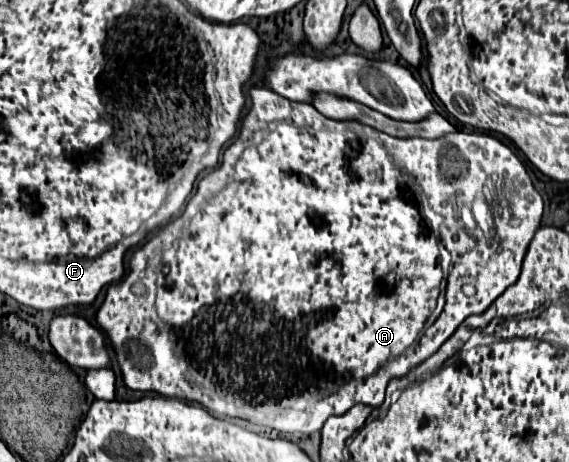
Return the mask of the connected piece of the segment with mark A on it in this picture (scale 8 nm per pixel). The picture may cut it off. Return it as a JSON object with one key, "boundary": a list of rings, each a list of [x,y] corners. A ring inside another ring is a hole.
{"boundary":[[[252,89],[250,97],[252,97],[252,107],[242,121],[238,136],[224,151],[220,167],[199,181],[195,195],[187,203],[184,213],[177,218],[178,231],[182,233],[182,239],[178,239],[170,249],[166,249],[166,253],[161,258],[156,255],[154,261],[150,261],[148,265],[142,251],[144,245],[137,248],[130,259],[128,276],[110,285],[110,289],[106,291],[104,303],[98,310],[98,323],[114,345],[116,359],[122,369],[126,387],[146,393],[155,391],[157,396],[198,403],[206,407],[212,416],[221,417],[221,419],[238,417],[256,425],[272,427],[276,431],[310,435],[320,431],[328,417],[344,415],[350,407],[358,403],[378,407],[384,401],[384,391],[388,381],[404,375],[408,369],[424,361],[424,355],[416,355],[416,351],[412,351],[412,359],[400,359],[400,355],[410,353],[406,349],[412,345],[414,337],[416,339],[420,337],[428,317],[436,309],[436,299],[440,295],[442,281],[438,244],[441,243],[450,251],[452,265],[448,273],[444,311],[434,321],[434,325],[424,331],[424,335],[432,335],[432,339],[436,339],[436,347],[444,343],[444,333],[450,337],[466,317],[484,313],[486,307],[496,297],[500,297],[508,289],[508,285],[512,285],[518,279],[522,257],[526,255],[528,243],[532,241],[534,233],[540,227],[544,203],[540,193],[534,189],[530,181],[525,162],[494,135],[460,131],[460,133],[444,135],[440,139],[420,139],[420,137],[398,139],[382,131],[376,131],[372,127],[364,127],[360,123],[326,119],[312,105],[288,101],[286,97],[276,95],[270,89]],[[144,267],[148,267],[148,271],[154,275],[154,279],[150,279],[148,283],[142,281],[146,271]]]}

